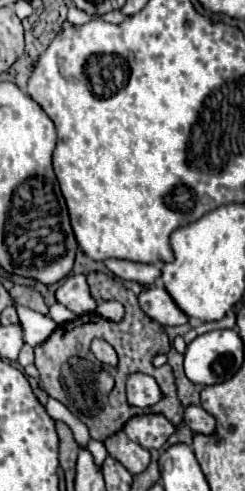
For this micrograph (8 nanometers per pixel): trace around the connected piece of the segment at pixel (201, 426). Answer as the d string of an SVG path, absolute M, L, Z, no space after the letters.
M190 405L184 411L184 423L194 433L202 433L202 435L214 435L216 433L216 421L214 421L214 417L210 413L206 413L202 407Z

